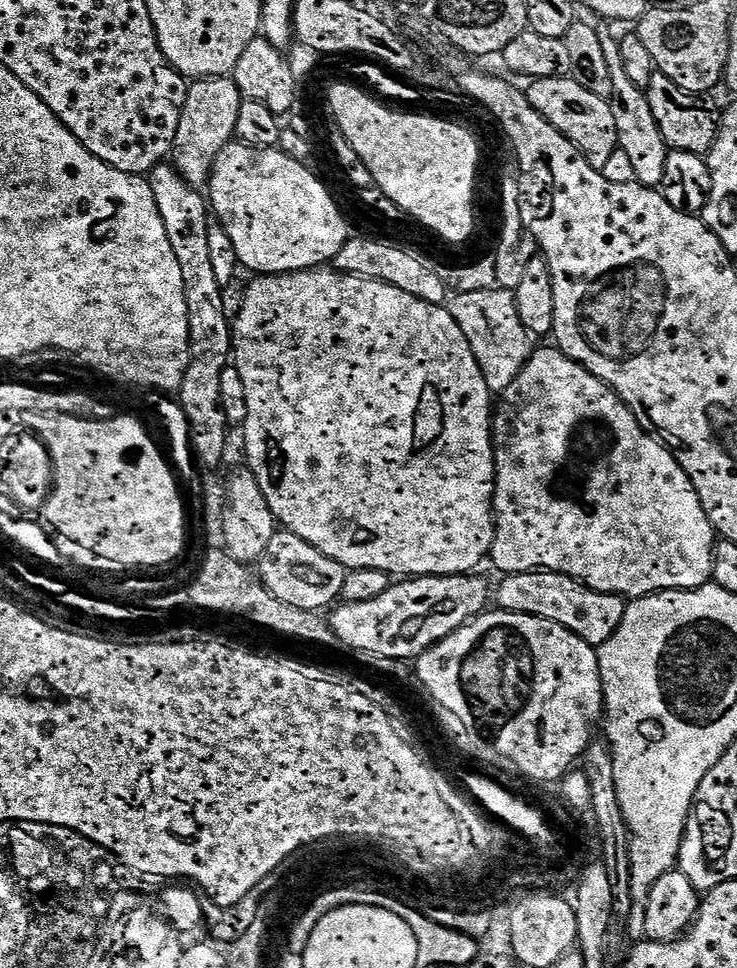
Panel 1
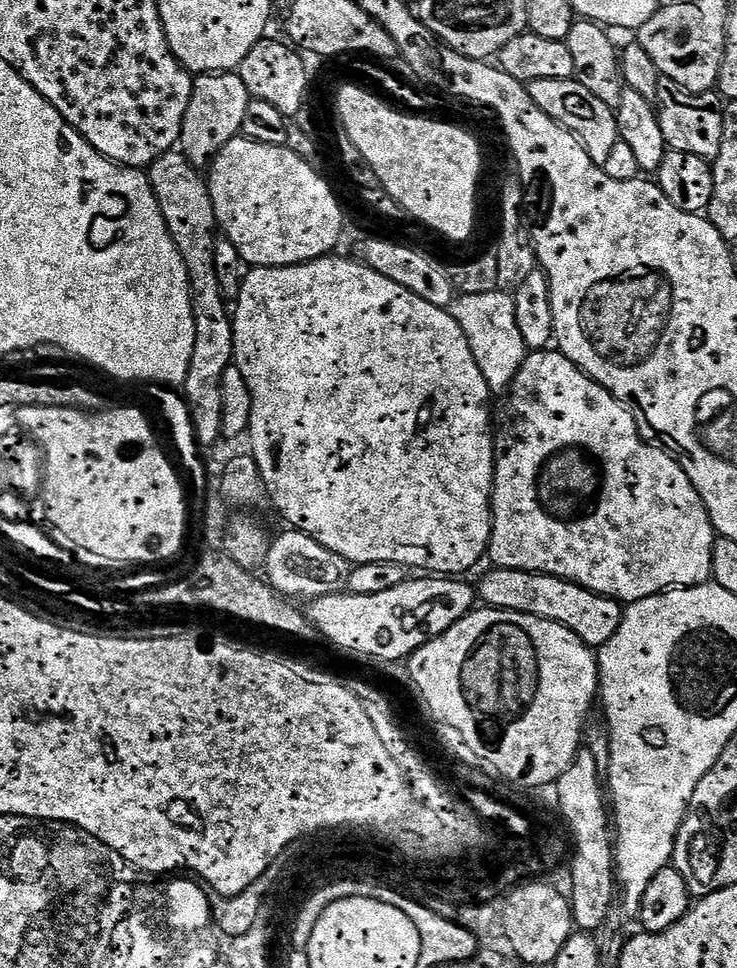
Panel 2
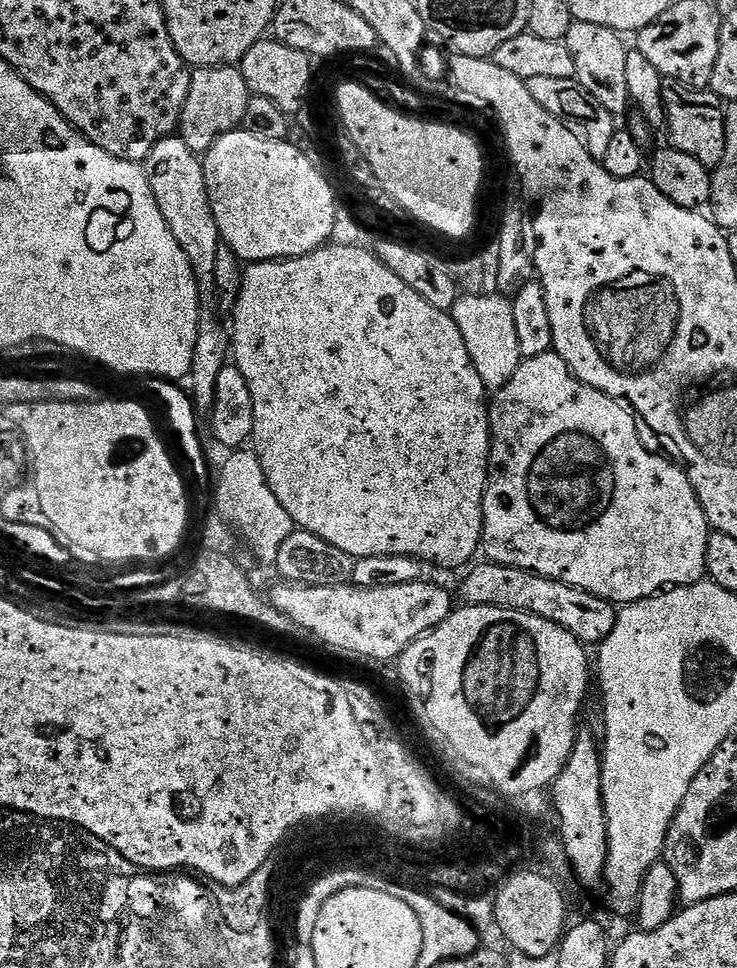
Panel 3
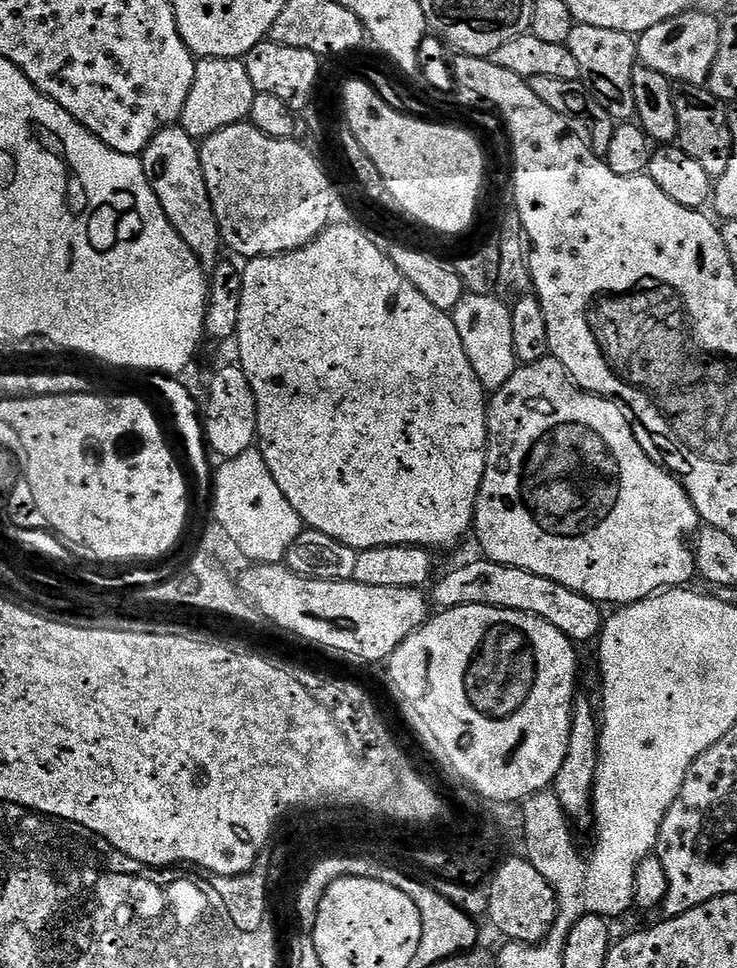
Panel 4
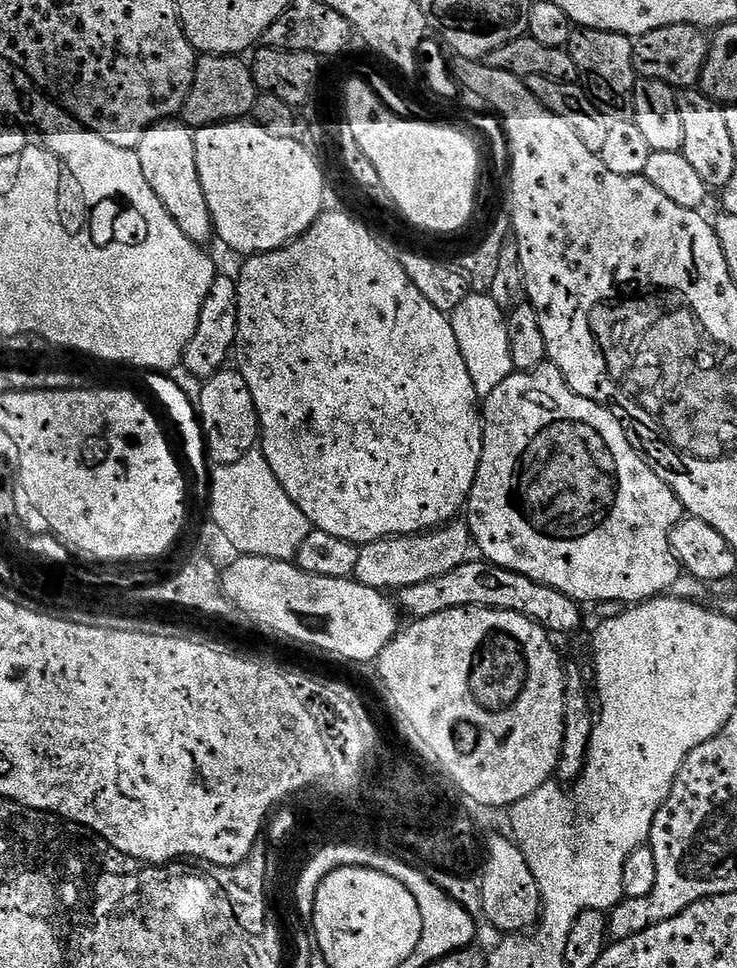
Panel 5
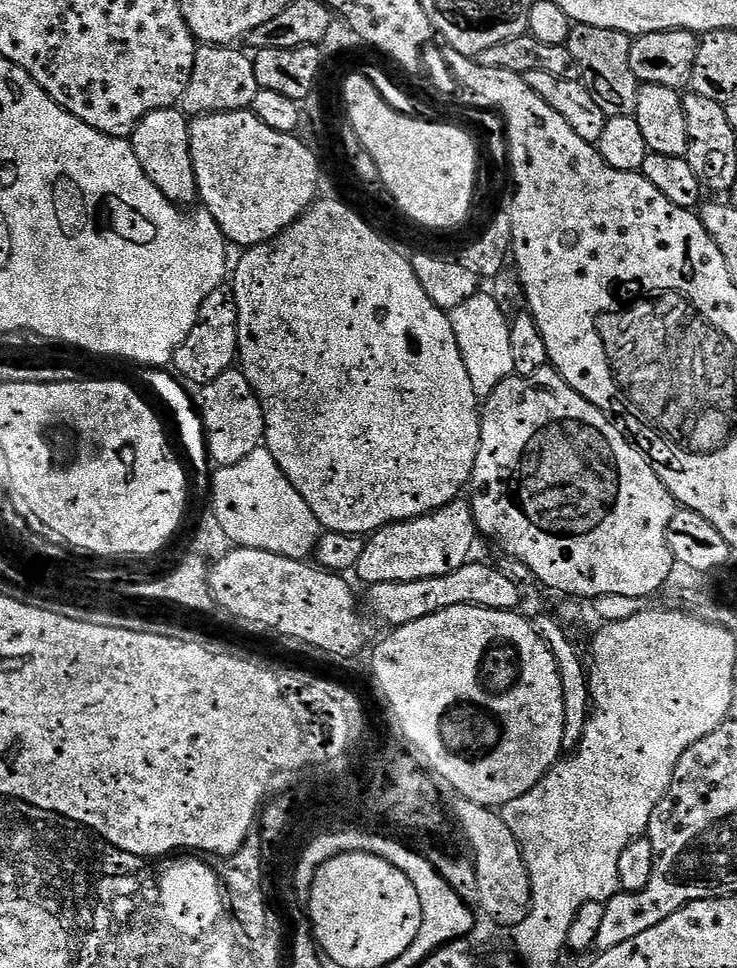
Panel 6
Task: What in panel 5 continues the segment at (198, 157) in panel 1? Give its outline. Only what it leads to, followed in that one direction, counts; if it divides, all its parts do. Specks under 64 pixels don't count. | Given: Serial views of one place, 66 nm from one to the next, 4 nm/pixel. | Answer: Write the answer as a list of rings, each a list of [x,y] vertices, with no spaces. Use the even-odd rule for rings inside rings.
[[[201,55],[196,61],[194,82],[184,103],[183,123],[189,128],[205,128],[211,124],[226,124],[229,120],[242,120],[256,105],[258,89],[252,77],[251,67],[244,64],[239,55],[209,56]]]

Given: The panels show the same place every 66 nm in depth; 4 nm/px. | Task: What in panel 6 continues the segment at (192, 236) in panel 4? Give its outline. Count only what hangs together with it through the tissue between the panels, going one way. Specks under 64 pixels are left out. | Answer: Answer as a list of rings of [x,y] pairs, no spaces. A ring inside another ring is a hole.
[[[179,107],[154,110],[138,122],[130,137],[134,154],[138,154],[138,162],[142,162],[142,170],[146,170],[150,182],[162,190],[171,204],[181,206],[195,205],[200,199],[190,150],[189,123],[189,117]]]

